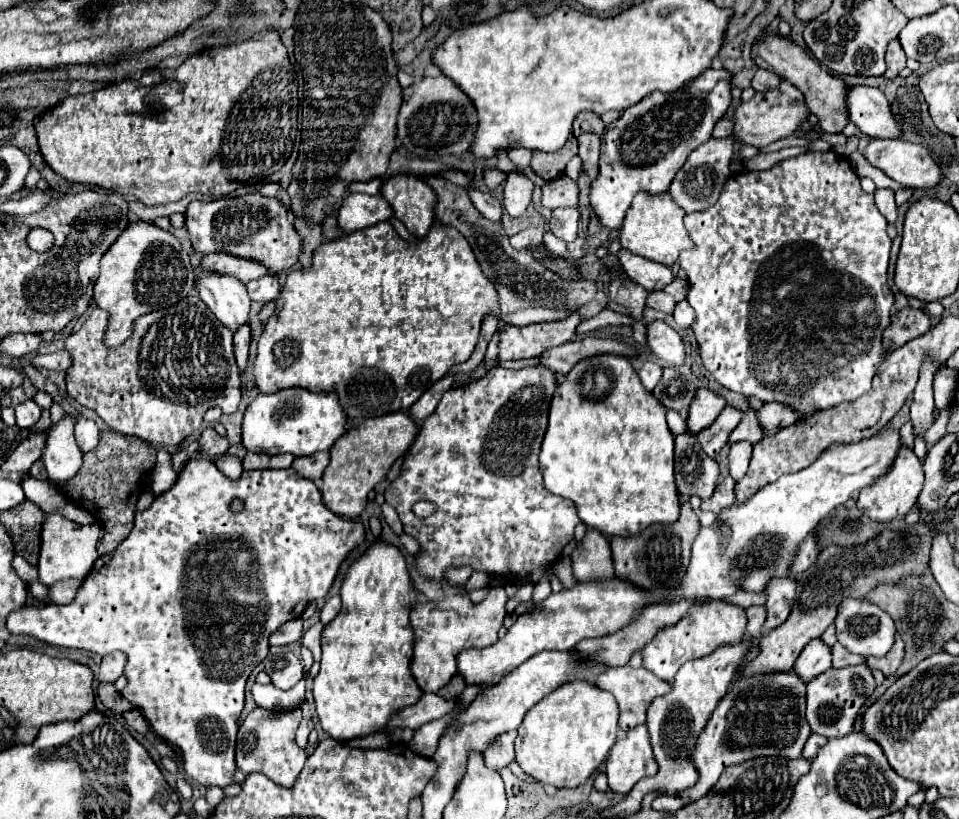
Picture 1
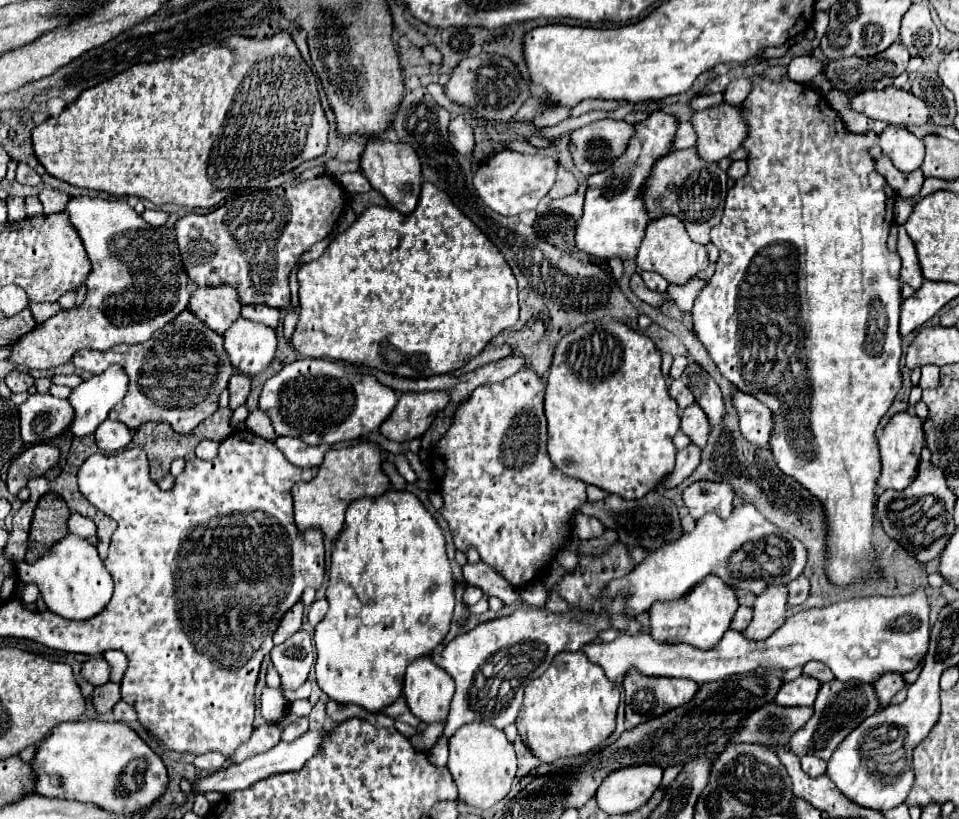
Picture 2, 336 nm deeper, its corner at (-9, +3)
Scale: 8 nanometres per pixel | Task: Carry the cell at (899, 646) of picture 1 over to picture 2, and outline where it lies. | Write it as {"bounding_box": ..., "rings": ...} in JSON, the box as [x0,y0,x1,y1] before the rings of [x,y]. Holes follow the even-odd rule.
{"bounding_box":[873,674,905,708],"rings":[[[885,674],[885,676],[881,676],[879,680],[873,682],[873,688],[875,688],[877,698],[879,698],[879,704],[881,704],[881,708],[883,708],[883,706],[891,704],[891,698],[893,698],[901,688],[905,688],[905,682],[903,682],[901,674]]]}

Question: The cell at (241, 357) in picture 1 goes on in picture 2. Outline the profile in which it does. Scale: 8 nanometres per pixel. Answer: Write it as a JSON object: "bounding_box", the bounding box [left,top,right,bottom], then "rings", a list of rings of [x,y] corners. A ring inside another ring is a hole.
{"bounding_box":[229,374,251,410],"rings":[[[233,374],[229,378],[229,408],[235,410],[239,408],[241,404],[245,404],[247,396],[249,396],[249,390],[251,390],[251,378],[249,376],[241,376],[241,374]]]}

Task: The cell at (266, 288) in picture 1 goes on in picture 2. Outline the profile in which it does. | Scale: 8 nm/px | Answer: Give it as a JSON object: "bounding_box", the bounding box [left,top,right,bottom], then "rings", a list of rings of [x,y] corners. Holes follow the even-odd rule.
{"bounding_box":[241,304,281,328],"rings":[[[257,304],[257,306],[243,306],[241,308],[241,316],[251,320],[251,322],[261,322],[269,328],[277,328],[279,324],[279,318],[281,318],[281,310],[277,308],[269,308],[269,306],[263,306],[263,304]]]}

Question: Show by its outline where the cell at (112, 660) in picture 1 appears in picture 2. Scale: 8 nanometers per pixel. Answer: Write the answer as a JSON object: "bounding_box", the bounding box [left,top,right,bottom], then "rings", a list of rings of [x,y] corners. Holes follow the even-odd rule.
{"bounding_box":[81,656,109,686],"rings":[[[103,656],[97,658],[89,658],[83,666],[81,666],[81,676],[91,682],[93,686],[101,686],[105,682],[109,682],[109,664],[103,660]]]}

